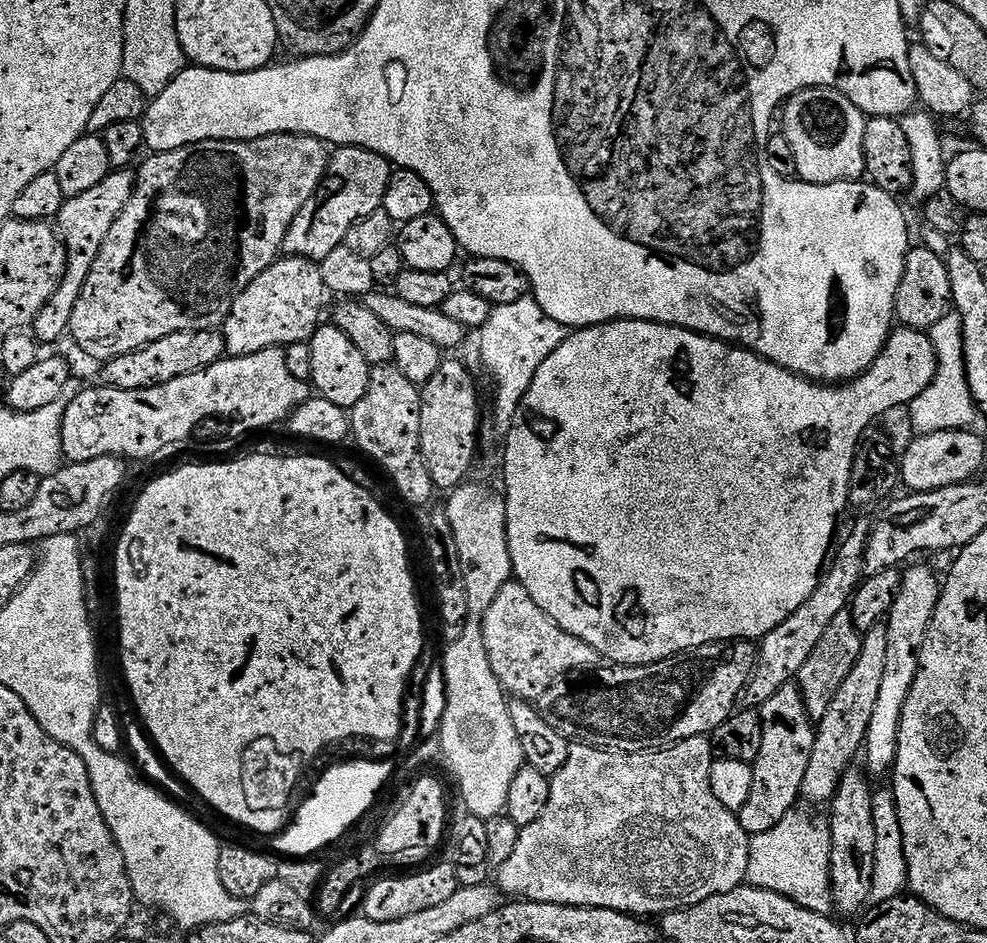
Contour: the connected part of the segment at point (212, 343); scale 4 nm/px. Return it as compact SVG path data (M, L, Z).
M207 328L197 332L166 334L166 338L158 338L158 342L150 342L150 346L142 350L122 354L122 358L107 361L103 365L103 383L109 388L146 390L150 386L162 386L166 382L174 382L174 378L182 378L186 374L194 374L198 370L214 366L225 359L225 356L223 331Z

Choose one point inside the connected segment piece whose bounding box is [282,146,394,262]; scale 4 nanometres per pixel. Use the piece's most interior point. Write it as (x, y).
(355, 187)

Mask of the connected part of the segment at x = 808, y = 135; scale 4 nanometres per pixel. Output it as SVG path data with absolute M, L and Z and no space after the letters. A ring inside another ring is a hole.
M805 88L789 96L782 108L782 135L794 150L796 176L805 184L851 184L865 175L864 139L868 120L850 98L832 88Z

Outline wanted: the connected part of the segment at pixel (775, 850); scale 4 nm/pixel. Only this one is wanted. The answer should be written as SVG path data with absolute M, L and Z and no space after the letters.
M793 810L766 834L749 839L747 883L790 898L798 906L823 916L833 911L832 903L832 829L829 821L815 820L801 810Z

